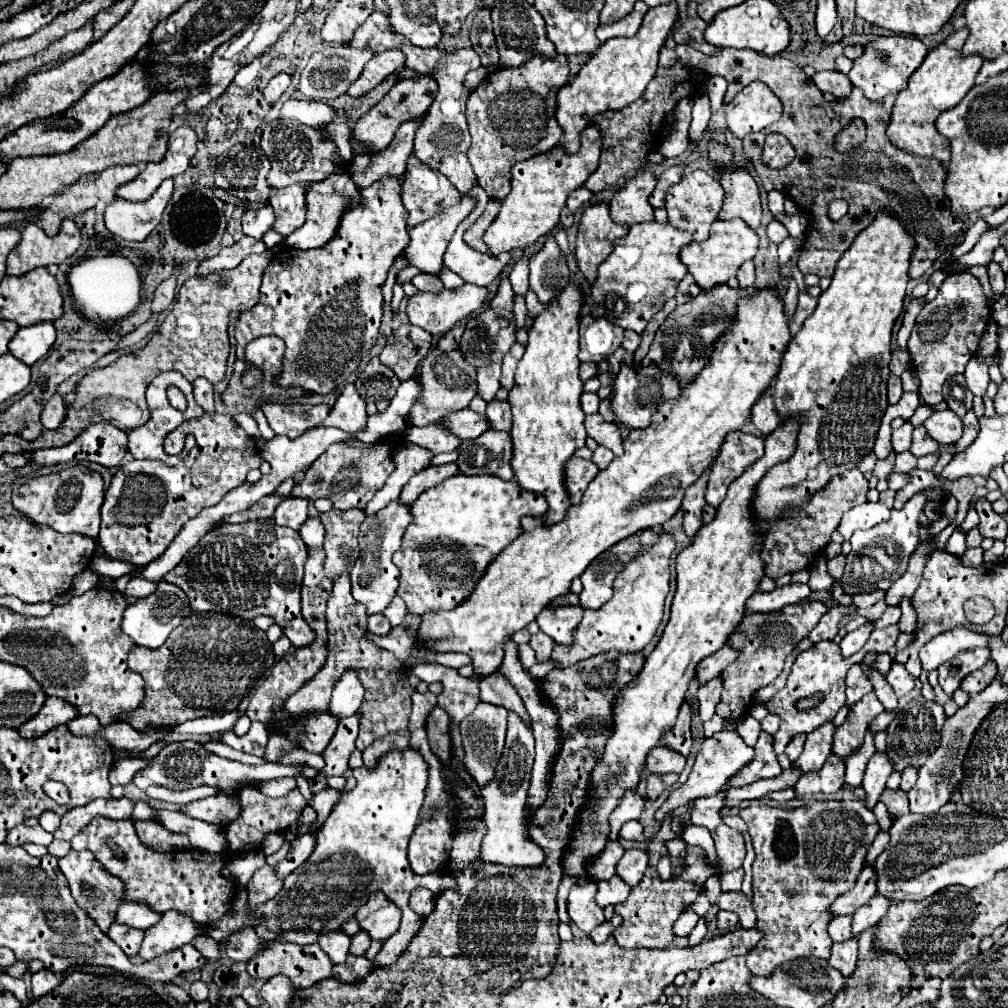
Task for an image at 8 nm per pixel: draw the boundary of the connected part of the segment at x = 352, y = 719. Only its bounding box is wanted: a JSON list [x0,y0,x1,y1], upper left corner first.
[321,710,363,776]

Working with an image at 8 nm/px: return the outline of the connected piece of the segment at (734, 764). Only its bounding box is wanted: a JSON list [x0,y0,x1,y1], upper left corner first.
[655,726,755,822]

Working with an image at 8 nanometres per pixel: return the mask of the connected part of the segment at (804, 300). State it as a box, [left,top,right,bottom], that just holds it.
[795,292,817,326]

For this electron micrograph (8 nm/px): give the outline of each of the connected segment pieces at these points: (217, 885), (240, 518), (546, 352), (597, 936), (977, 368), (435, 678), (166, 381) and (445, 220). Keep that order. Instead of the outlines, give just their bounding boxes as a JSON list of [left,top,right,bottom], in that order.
[[71,818,235,928],[225,496,281,524],[509,282,585,524],[589,918,621,944],[963,356,989,396],[415,664,479,754],[129,372,203,466],[405,194,477,274]]

